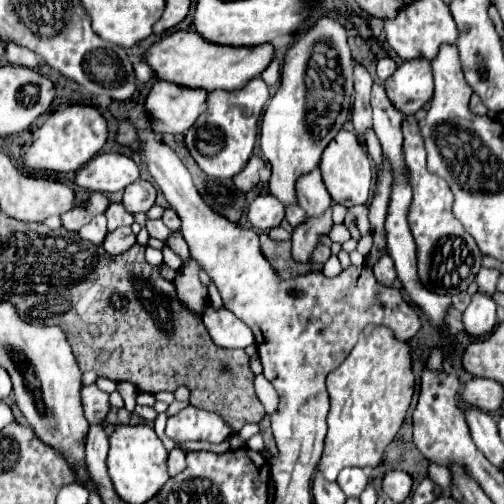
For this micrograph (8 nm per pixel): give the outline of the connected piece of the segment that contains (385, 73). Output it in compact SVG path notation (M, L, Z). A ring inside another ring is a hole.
M390 56L378 60L378 78L380 78L380 82L384 82L388 76L392 76L394 70L396 70L396 62Z

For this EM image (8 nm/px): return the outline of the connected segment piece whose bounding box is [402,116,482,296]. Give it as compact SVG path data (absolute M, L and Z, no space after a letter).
M406 116L402 130L404 130L404 158L410 170L410 182L414 192L408 222L418 250L418 276L430 292L454 296L458 292L464 292L476 280L478 270L482 266L482 254L474 238L464 232L464 228L452 214L454 196L448 184L426 170L426 150L416 118Z

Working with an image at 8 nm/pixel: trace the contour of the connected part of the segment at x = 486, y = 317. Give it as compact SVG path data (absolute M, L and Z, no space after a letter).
M476 292L472 296L470 306L464 310L462 322L464 322L464 332L472 338L482 338L482 336L490 334L494 330L494 326L498 324L496 304L494 304L492 296Z

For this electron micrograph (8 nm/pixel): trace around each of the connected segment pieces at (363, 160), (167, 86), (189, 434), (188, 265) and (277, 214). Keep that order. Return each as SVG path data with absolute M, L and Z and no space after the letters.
M342 130L324 150L322 154L322 162L320 162L320 172L322 172L322 180L326 184L326 190L330 192L332 200L336 204L342 204L346 208L350 206L358 206L358 204L366 204L372 198L372 162L366 154L364 144L358 140L358 136L354 132Z
M156 80L146 98L152 130L160 134L184 134L196 118L206 112L206 106L206 90L178 86L168 80Z
M194 406L170 416L166 424L166 436L172 440L208 440L216 444L228 440L232 434L234 432L218 414L204 412Z
M190 258L176 272L174 282L176 282L176 292L180 302L184 302L194 312L202 314L208 304L208 288L200 282L198 272L200 272L200 264L196 264L194 258Z
M258 196L250 206L248 206L248 222L252 228L266 232L270 228L280 226L284 220L284 206L274 198L274 196Z

